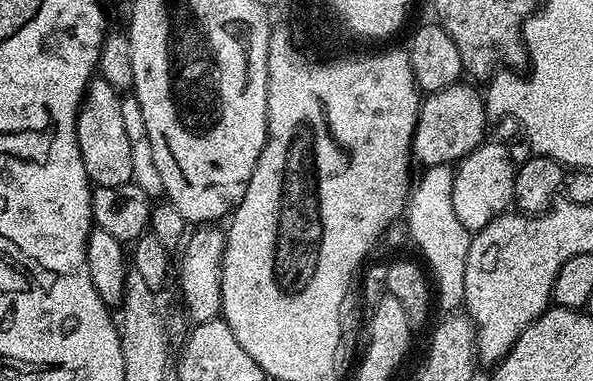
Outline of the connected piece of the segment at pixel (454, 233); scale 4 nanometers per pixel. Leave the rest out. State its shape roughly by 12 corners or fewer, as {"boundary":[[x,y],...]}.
{"boundary":[[455,168],[414,181],[405,228],[438,307],[463,308],[472,233],[453,210]]}

